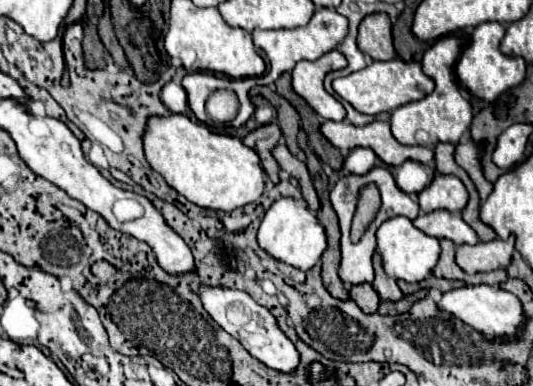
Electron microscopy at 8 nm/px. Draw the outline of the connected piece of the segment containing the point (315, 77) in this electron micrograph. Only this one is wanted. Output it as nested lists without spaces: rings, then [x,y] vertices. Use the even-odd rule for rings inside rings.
[[[332,49],[328,53],[324,53],[320,59],[316,61],[300,61],[296,63],[294,71],[292,71],[292,87],[294,91],[306,99],[306,103],[324,119],[330,121],[342,121],[346,117],[346,111],[342,107],[342,103],[338,99],[334,99],[332,95],[328,95],[324,91],[324,77],[328,71],[334,69],[342,69],[346,67],[346,57]]]

